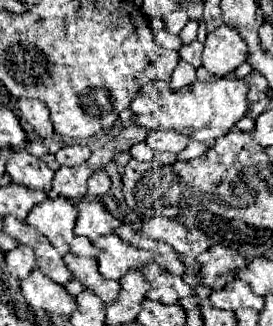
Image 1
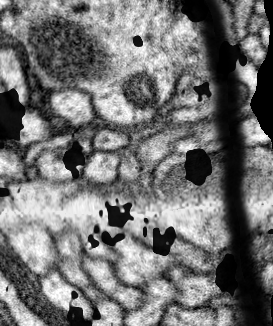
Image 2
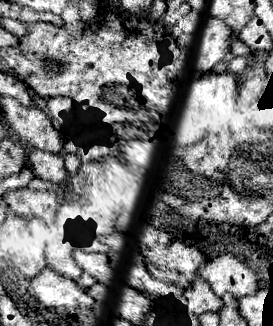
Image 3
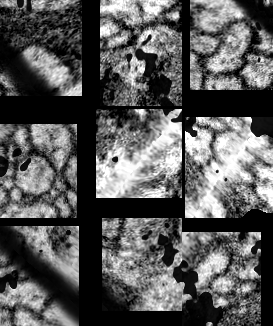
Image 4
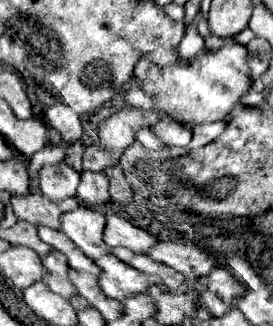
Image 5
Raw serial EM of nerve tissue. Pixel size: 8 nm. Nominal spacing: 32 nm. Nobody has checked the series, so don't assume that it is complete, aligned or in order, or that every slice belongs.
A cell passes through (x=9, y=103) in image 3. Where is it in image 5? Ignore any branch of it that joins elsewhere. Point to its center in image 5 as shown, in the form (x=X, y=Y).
(x=28, y=136)

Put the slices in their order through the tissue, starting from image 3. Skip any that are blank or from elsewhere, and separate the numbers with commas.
3, 4, 1, 2, 5

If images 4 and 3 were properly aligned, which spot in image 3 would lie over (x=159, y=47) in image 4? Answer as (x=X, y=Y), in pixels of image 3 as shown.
(x=231, y=137)

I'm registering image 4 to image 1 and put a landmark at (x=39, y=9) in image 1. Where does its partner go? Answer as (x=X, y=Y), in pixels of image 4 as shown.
(x=121, y=240)

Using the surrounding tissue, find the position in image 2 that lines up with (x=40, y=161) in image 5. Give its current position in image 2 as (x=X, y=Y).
(x=38, y=150)

